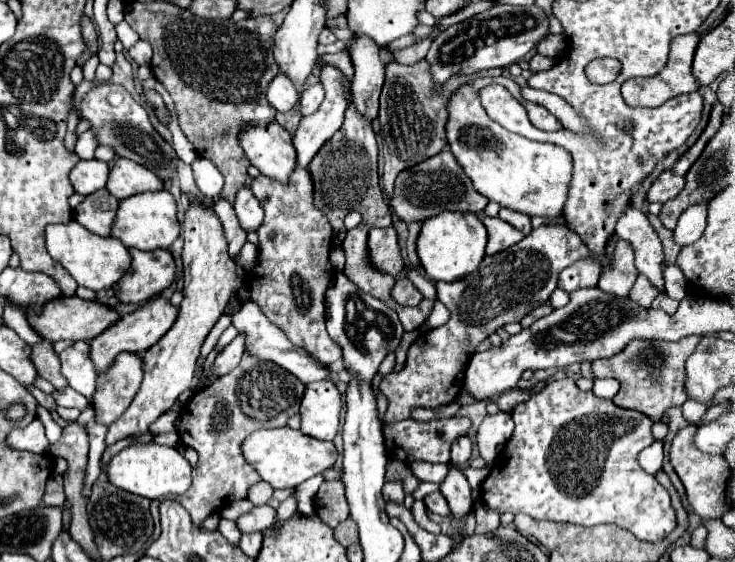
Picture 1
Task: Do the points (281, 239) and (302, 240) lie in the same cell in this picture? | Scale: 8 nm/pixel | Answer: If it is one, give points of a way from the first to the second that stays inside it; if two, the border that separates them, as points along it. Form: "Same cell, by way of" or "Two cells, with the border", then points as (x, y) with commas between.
Same cell, by way of (287, 248)

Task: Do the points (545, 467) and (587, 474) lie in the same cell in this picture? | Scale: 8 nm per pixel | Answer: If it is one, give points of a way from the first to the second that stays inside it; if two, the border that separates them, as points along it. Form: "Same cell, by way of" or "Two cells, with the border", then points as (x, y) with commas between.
Same cell, by way of (567, 467)

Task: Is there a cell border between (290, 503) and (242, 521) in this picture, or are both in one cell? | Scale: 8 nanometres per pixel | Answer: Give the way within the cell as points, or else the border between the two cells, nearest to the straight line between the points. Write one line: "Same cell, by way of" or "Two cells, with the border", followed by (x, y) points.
Two cells, with the border (271, 529), (272, 525), (275, 523), (275, 520), (277, 520), (277, 510)

